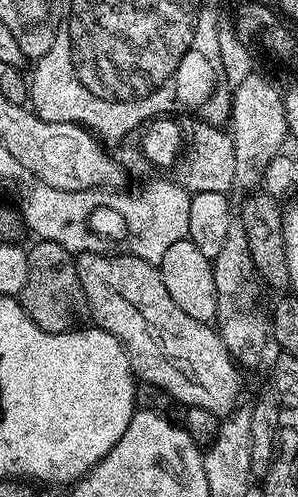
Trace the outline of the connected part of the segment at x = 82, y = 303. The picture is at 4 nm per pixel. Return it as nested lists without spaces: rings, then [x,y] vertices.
[[[37,241],[27,251],[27,285],[23,285],[19,302],[31,321],[47,333],[76,331],[90,318],[87,293],[79,281],[75,255],[63,245]]]

